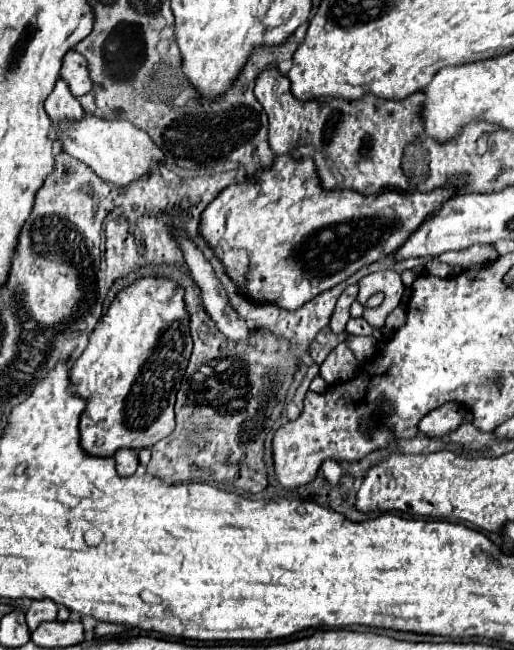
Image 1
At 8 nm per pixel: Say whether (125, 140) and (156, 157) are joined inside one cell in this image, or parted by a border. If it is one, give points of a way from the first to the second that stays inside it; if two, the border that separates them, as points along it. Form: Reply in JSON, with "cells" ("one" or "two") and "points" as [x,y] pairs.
{"cells":"one","points":[[147,153]]}

